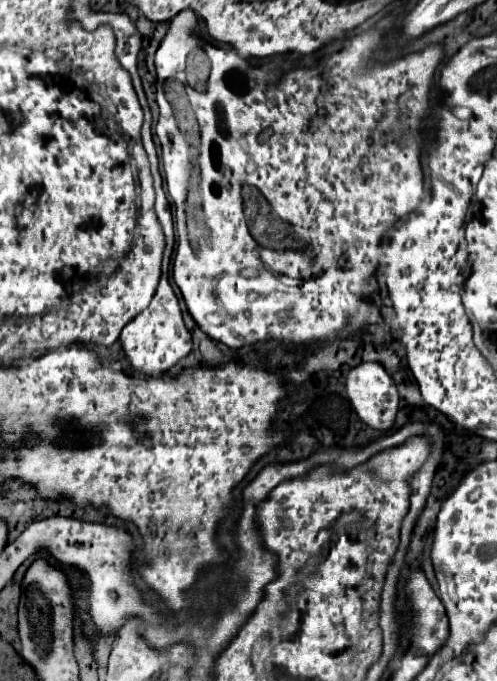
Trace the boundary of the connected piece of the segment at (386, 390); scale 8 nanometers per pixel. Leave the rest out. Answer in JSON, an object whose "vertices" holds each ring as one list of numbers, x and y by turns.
{"vertices":[[380,363,354,367,346,381,348,397,358,417,374,429,390,429,398,411,398,391]]}

